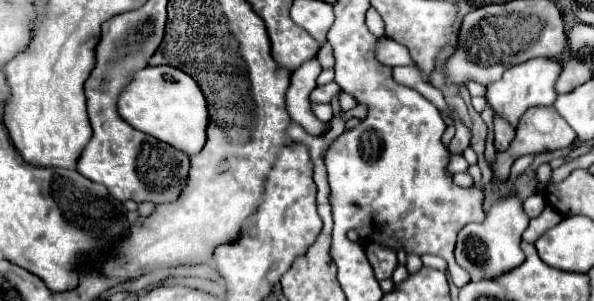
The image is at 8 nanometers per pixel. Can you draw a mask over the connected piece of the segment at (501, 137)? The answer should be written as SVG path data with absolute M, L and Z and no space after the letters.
M494 117L494 131L496 131L496 151L506 151L510 147L510 143L514 141L514 129L500 117Z

